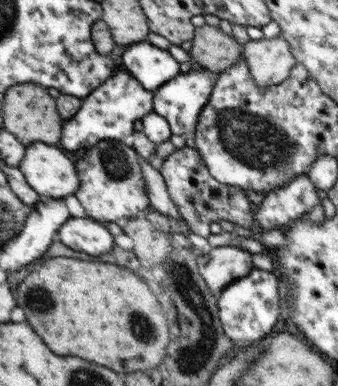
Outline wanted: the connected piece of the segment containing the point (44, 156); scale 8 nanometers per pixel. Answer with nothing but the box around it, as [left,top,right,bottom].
[18,142,79,199]

